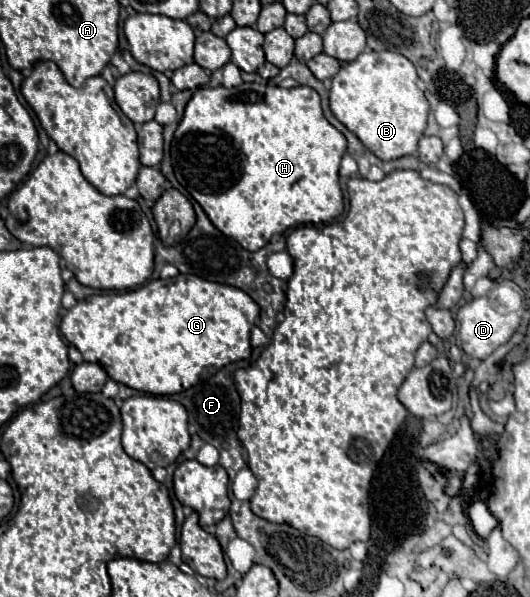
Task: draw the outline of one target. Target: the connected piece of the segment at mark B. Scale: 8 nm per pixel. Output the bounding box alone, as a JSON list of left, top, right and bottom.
[330,42,430,160]

